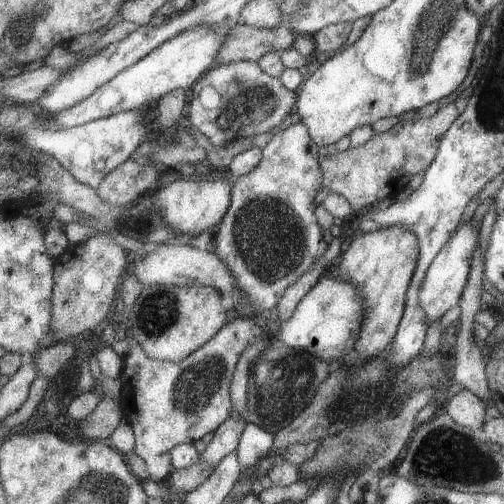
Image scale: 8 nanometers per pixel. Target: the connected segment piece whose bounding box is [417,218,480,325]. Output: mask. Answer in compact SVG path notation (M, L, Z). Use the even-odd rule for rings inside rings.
M472 218L459 224L429 264L425 278L423 278L419 292L417 292L417 300L419 300L421 312L423 312L423 320L427 322L427 325L437 318L441 318L449 308L458 306L457 303L460 300L463 288L467 284L471 256L473 256L473 250L477 248L479 242L479 227Z

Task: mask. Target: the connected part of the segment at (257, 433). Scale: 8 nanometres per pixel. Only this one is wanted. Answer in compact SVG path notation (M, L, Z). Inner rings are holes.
M246 422L235 450L239 466L244 470L258 463L269 452L273 437L263 428Z

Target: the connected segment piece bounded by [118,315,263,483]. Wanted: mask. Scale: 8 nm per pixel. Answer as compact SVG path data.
M232 315L211 340L179 362L149 358L135 340L129 339L118 378L122 386L119 401L133 430L132 452L143 460L151 481L159 483L173 469L169 458L173 446L201 440L229 418L230 384L236 362L262 330L263 326L255 324L252 317Z

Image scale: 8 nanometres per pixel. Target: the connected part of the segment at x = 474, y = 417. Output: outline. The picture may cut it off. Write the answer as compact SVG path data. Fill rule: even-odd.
M465 388L448 398L444 412L455 424L471 428L472 431L481 428L487 418L483 402Z

